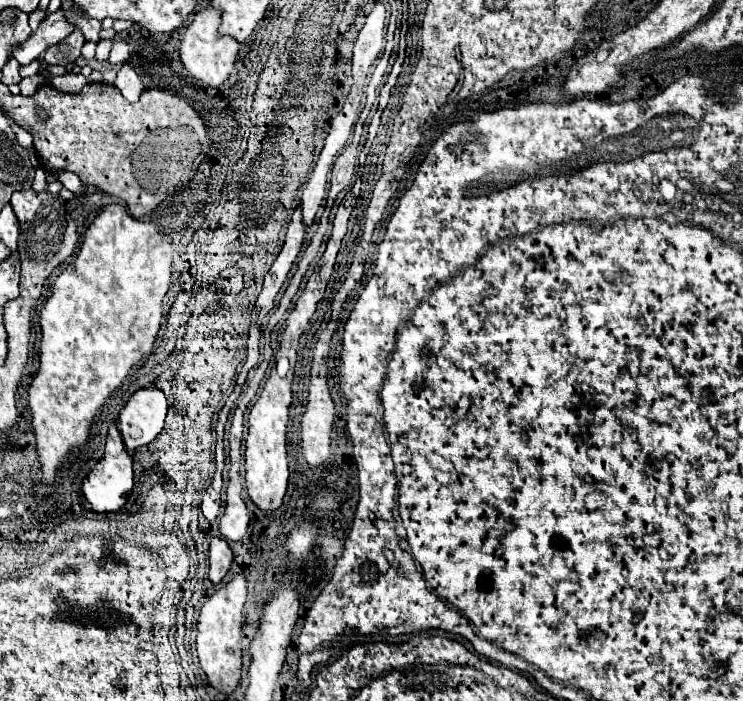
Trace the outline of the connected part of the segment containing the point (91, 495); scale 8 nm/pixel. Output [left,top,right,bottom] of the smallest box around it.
[81,424,133,512]

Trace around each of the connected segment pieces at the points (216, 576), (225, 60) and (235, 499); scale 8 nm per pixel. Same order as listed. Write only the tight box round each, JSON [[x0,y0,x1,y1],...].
[[209,538,233,584],[181,6,239,88],[219,448,249,542]]

